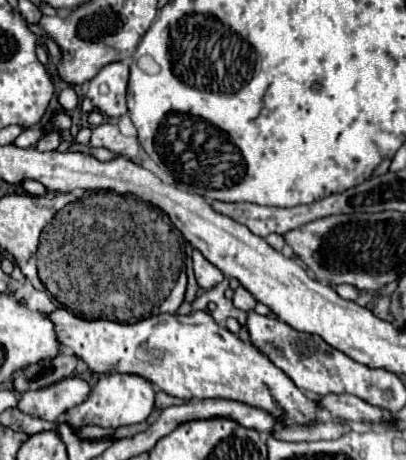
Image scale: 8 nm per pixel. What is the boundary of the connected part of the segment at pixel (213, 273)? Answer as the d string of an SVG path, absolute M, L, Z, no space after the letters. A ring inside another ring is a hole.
M193 250L193 270L195 270L197 284L203 290L209 290L209 288L217 286L225 278L223 272L217 266L213 266L199 250Z

